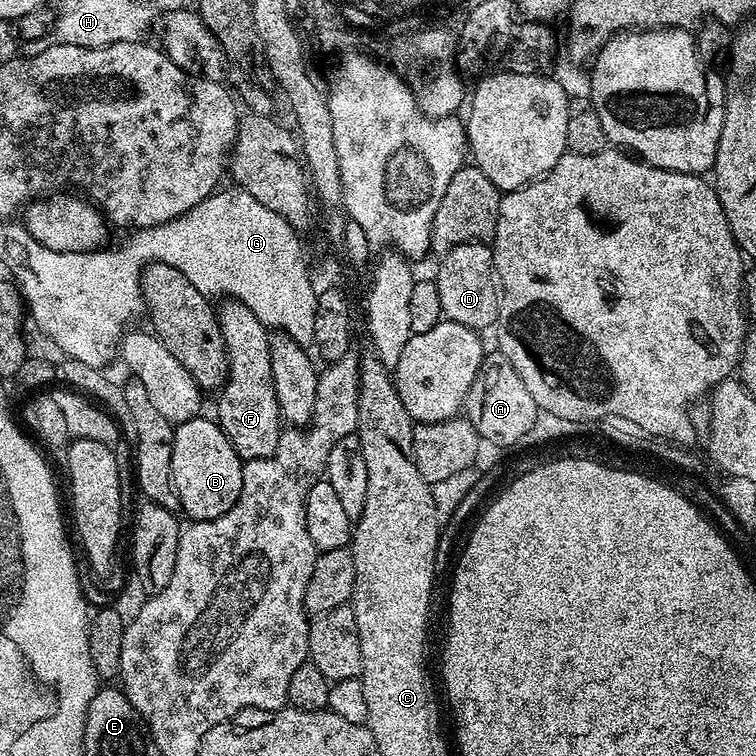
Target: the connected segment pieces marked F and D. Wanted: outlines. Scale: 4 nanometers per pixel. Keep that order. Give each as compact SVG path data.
M228 298L221 304L224 305L219 305L218 319L222 338L226 342L228 380L222 389L224 397L216 404L214 419L226 434L226 438L230 438L230 442L234 446L234 450L240 455L241 460L270 458L270 454L274 454L274 450L278 450L278 438L282 431L278 398L275 397L274 374L271 373L270 332L254 312L240 300Z
M487 243L459 244L439 257L434 279L442 302L443 319L453 320L467 328L491 329L500 309L498 281L492 266L492 249Z

